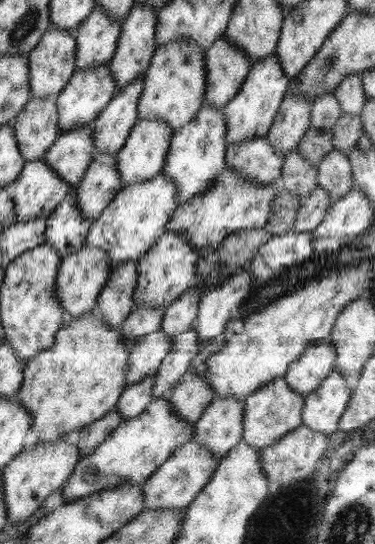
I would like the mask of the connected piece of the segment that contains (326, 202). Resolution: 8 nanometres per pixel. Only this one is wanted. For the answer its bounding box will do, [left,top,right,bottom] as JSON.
[294,185,333,232]

